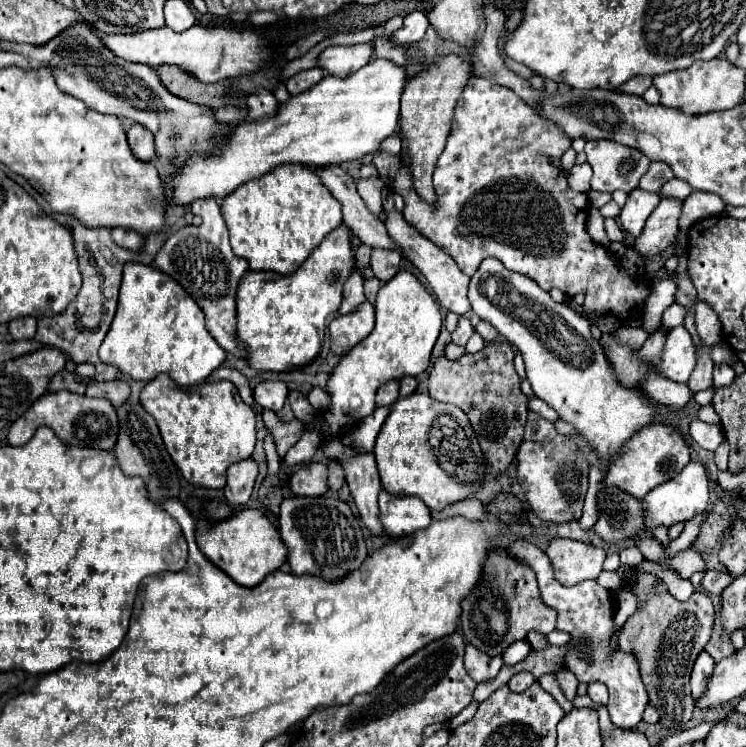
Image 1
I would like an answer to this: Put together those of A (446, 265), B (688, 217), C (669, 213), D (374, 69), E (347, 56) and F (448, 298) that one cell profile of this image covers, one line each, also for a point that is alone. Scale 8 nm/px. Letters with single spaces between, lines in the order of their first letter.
A F
B
C
D
E

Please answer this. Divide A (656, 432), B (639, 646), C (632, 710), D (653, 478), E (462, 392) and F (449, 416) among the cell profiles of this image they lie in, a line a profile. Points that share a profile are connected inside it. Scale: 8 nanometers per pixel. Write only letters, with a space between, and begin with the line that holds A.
A D
B
C
E
F

